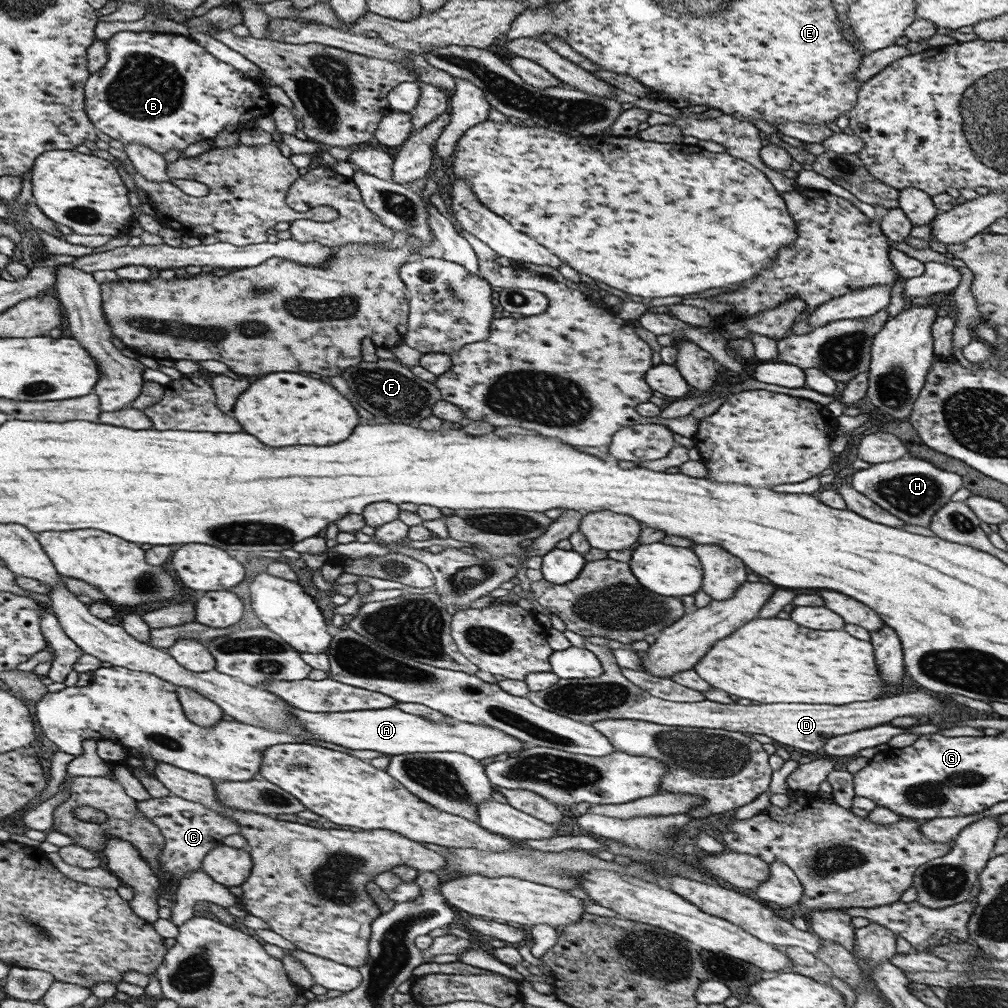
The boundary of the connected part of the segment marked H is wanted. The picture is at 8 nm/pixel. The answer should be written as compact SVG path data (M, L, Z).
M906 456L871 464L866 470L859 470L852 475L851 486L905 524L922 524L924 528L928 528L936 511L950 502L950 496L962 488L962 478L958 474L940 470L938 467L930 461Z

